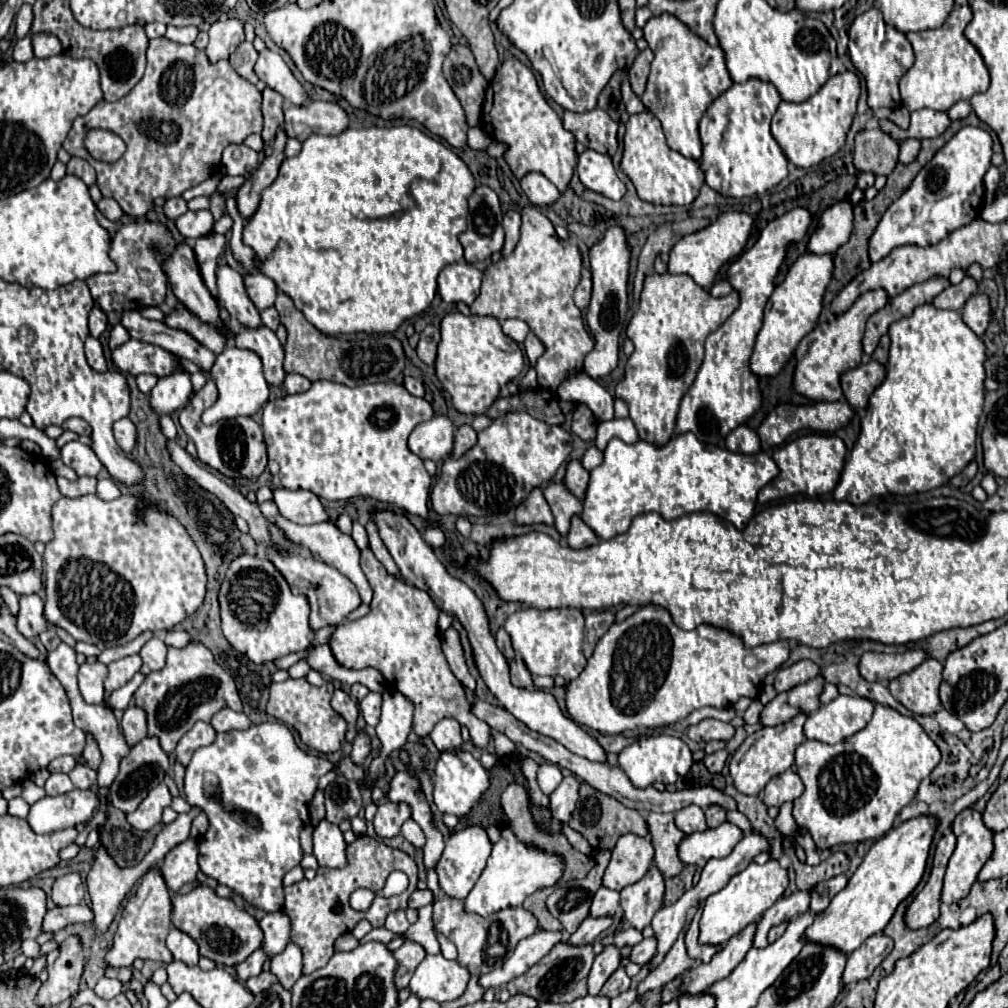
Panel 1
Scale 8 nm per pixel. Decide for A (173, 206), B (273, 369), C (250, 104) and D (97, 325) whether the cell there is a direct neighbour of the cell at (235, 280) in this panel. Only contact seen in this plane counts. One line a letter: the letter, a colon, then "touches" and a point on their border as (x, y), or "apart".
A: apart
B: touches (250, 328)
C: apart
D: apart

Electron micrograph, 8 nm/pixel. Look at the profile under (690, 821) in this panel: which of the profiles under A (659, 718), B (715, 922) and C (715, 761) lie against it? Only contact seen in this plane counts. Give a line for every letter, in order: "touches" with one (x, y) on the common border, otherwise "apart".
A: apart
B: apart
C: apart

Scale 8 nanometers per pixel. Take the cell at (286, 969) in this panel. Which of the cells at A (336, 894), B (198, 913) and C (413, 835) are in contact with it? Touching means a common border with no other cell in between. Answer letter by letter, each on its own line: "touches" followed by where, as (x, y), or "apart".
A: touches (301, 954)
B: apart
C: apart

